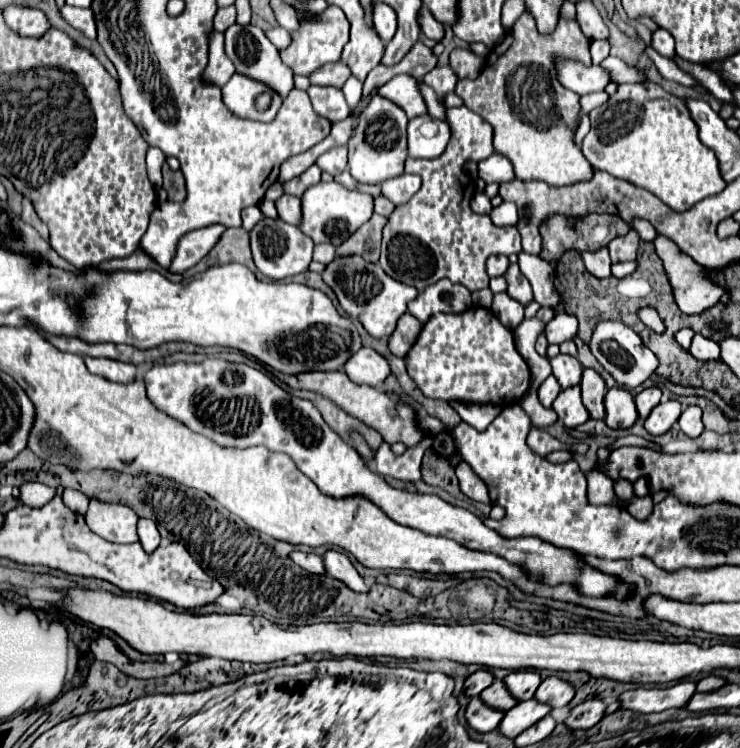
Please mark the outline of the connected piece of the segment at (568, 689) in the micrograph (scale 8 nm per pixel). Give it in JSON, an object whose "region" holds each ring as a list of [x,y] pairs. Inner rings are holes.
{"region":[[[546,677],[540,687],[536,689],[536,695],[534,699],[538,703],[544,703],[548,705],[550,709],[558,709],[558,707],[564,707],[568,705],[568,701],[574,697],[574,687],[568,683],[568,681],[562,681],[558,677]]]}

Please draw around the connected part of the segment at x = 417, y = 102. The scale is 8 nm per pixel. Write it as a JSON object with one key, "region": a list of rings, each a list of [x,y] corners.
{"region":[[[412,75],[392,77],[388,83],[384,83],[378,89],[378,93],[382,93],[382,97],[386,97],[386,99],[394,101],[398,107],[402,107],[410,119],[426,113],[426,101],[420,93],[420,79],[416,79]]]}

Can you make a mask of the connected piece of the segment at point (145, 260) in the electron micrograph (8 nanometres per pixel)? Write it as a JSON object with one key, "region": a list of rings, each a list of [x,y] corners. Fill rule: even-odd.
{"region":[[[136,249],[136,253],[128,259],[112,259],[108,263],[100,263],[98,265],[104,271],[116,271],[116,269],[126,269],[126,271],[144,271],[144,269],[154,269],[158,273],[162,273],[164,277],[176,277],[172,275],[168,269],[160,267],[150,255],[146,255],[142,249]]]}

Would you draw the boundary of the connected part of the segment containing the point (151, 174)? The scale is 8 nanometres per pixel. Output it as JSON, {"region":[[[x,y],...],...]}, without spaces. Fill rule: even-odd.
{"region":[[[149,146],[146,154],[146,165],[148,178],[156,189],[160,189],[163,185],[162,165],[166,160],[166,156],[160,149]]]}

